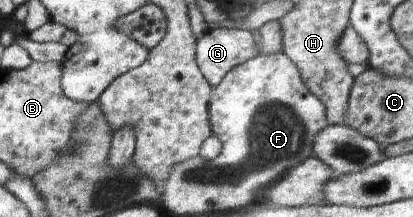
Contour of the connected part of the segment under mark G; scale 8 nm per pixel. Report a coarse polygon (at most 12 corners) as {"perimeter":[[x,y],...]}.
{"perimeter":[[230,26],[197,39],[210,86],[258,56],[257,33]]}

